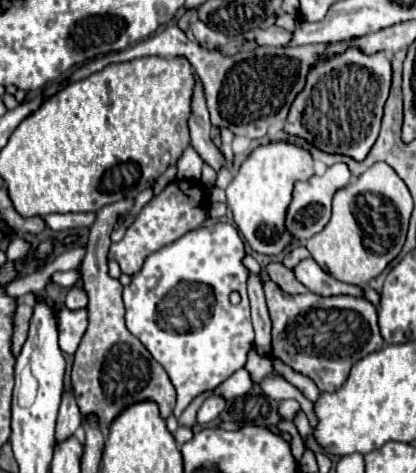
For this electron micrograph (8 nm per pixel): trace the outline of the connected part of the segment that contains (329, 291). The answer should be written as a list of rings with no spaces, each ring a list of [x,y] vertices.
[[[313,258],[301,260],[293,268],[293,272],[295,272],[295,276],[297,276],[297,280],[301,284],[305,284],[311,292],[315,292],[319,296],[337,296],[337,294],[363,296],[361,286],[353,286],[353,284],[345,284],[345,282],[335,280],[333,276],[329,276],[327,272],[323,272]]]

